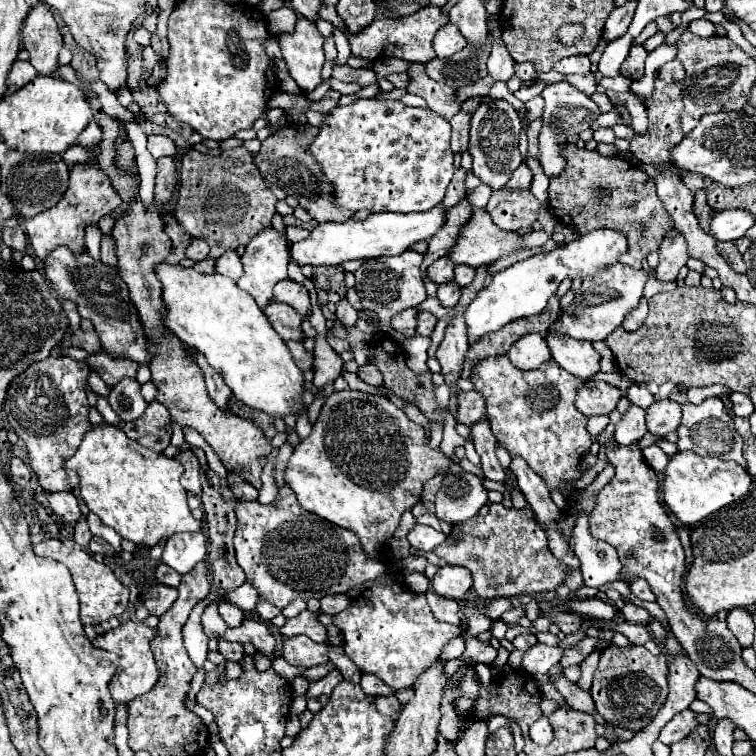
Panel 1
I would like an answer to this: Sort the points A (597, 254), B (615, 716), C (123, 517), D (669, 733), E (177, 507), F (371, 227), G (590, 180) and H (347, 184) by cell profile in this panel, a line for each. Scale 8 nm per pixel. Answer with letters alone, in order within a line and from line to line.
A
B
C E
D
F
G
H

